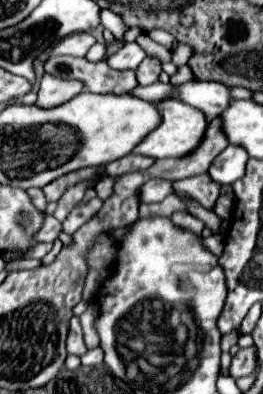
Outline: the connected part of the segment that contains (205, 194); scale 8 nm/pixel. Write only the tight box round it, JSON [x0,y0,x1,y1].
[173,172,221,208]

